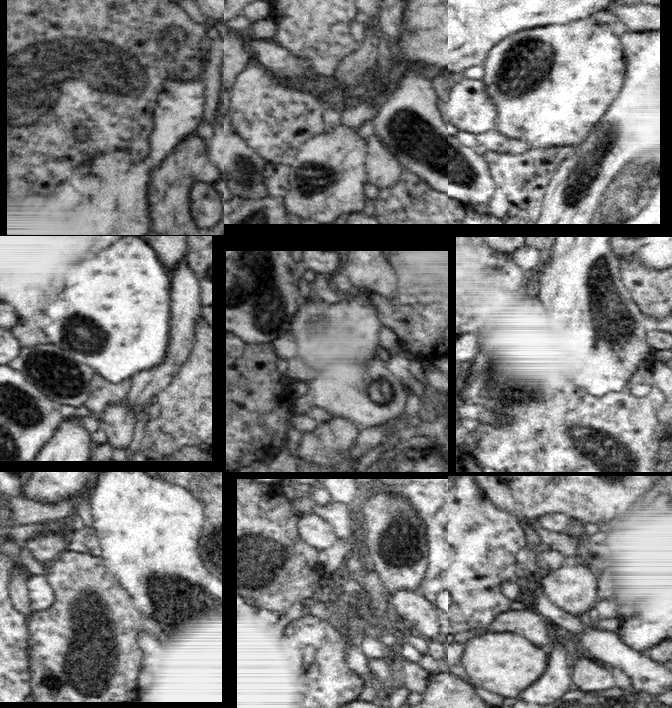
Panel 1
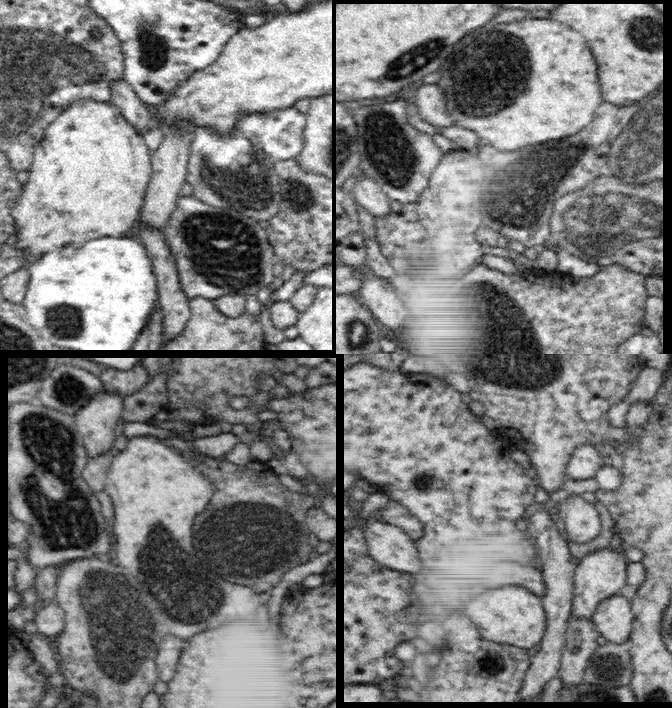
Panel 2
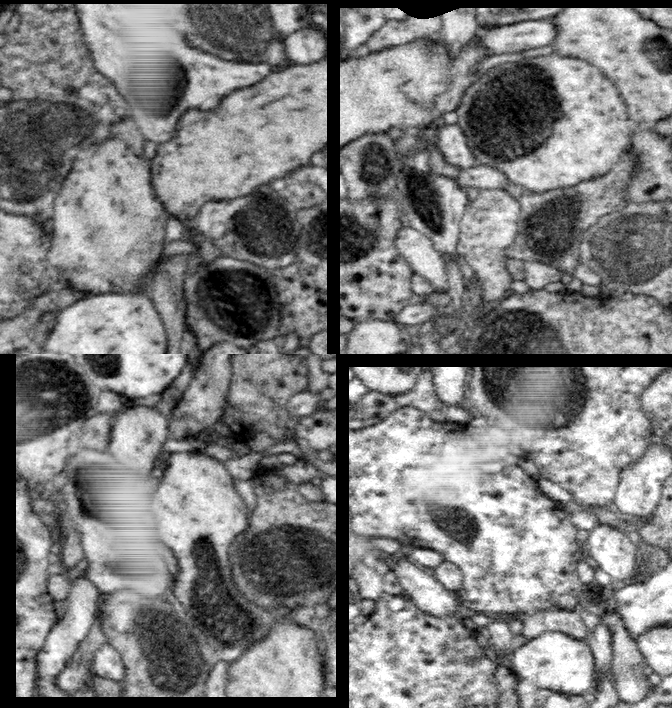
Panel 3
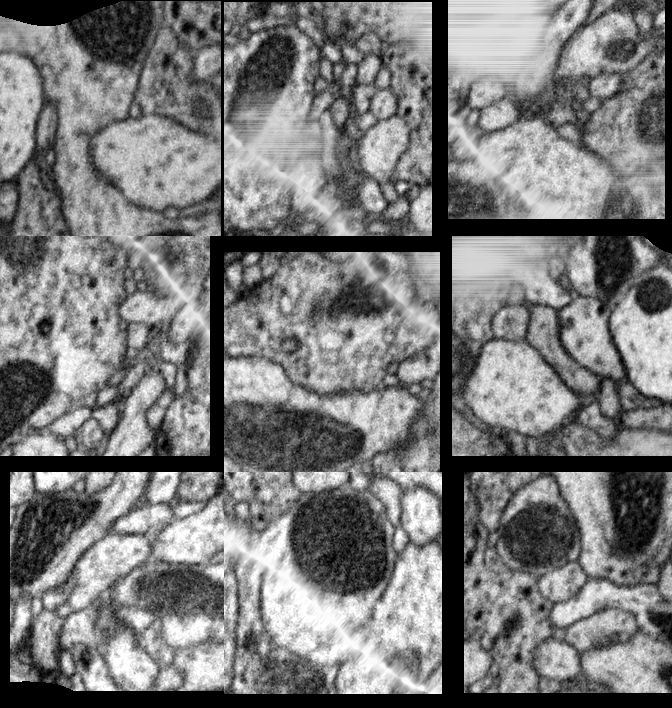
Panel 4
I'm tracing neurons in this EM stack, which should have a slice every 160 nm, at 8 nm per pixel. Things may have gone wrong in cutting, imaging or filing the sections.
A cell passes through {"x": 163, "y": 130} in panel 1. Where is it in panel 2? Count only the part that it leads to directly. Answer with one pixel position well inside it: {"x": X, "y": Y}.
{"x": 165, "y": 33}

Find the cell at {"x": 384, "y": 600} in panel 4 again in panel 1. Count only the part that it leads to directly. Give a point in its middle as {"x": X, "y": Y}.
{"x": 599, "y": 334}

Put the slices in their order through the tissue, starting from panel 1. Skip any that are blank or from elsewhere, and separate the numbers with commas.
1, 2, 3, 4

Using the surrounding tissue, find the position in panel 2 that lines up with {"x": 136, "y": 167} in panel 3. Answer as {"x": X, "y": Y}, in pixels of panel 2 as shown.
{"x": 123, "y": 112}

